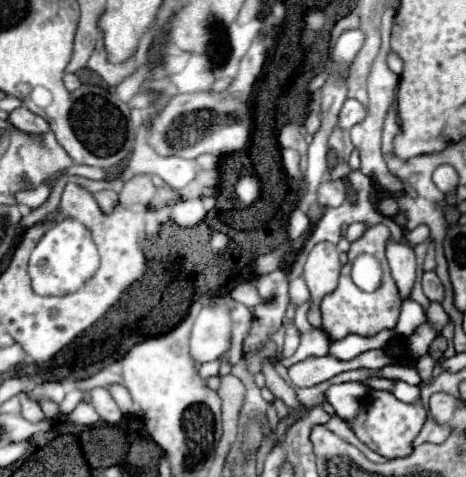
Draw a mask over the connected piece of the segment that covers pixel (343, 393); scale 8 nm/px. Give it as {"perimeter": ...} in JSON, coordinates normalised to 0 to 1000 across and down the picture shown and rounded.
{"perimeter":[[[770,801],[710,805],[693,826],[693,843],[710,847],[727,876],[753,881],[753,872],[762,872],[762,864],[770,864],[775,847],[788,839],[788,822],[788,809]]]}

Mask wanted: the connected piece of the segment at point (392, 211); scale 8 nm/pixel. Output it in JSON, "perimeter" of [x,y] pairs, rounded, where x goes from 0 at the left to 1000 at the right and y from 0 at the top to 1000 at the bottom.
{"perimeter":[[[822,415],[822,419],[809,423],[809,440],[813,440],[822,453],[843,457],[843,453],[852,453],[856,432],[852,432],[852,419],[848,419],[848,415]]]}

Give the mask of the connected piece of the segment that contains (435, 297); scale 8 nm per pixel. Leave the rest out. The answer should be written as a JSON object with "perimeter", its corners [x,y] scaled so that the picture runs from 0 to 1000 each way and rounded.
{"perimeter":[[[912,570],[912,574],[908,574],[908,612],[912,612],[912,621],[916,621],[925,633],[946,633],[946,629],[951,629],[955,608],[951,608],[951,595],[946,595],[946,587],[938,583],[933,570]]]}

